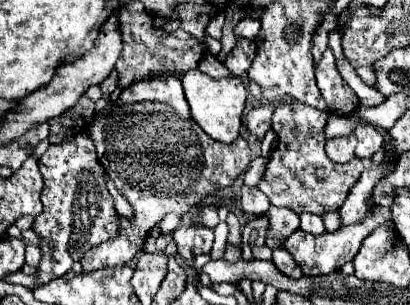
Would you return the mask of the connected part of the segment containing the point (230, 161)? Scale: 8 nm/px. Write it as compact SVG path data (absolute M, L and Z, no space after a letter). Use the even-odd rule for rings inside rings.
M177 76L135 82L127 90L123 90L109 106L111 108L107 112L95 114L95 118L89 126L89 136L95 142L97 158L99 158L101 166L113 180L115 188L133 206L133 218L117 216L119 218L117 236L113 236L109 242L93 246L89 252L85 252L81 258L83 270L99 270L103 266L123 266L123 264L135 260L135 256L141 254L151 228L157 226L165 214L175 212L179 216L187 216L187 214L195 212L205 198L231 186L249 168L249 162L251 162L251 150L243 136L239 136L231 144L221 144L221 142L215 142L211 136L207 136L197 126L197 122L189 114L189 104L185 100L183 86Z

